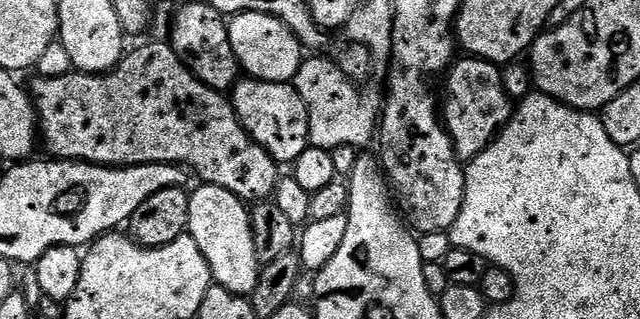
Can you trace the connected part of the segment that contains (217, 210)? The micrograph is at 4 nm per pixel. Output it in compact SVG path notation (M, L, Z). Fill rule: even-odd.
M211 183L198 185L195 191L189 192L189 196L186 230L192 237L192 241L196 241L196 245L200 245L200 253L204 253L204 261L208 261L211 280L217 286L228 289L228 293L250 297L253 290L256 289L260 270L256 257L256 245L252 241L251 208L240 197L228 193L228 189L220 189Z

